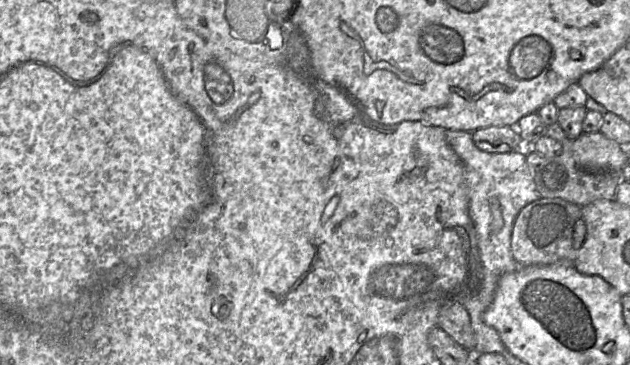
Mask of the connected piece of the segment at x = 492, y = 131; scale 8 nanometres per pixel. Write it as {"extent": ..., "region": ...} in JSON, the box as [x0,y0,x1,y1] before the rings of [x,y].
{"extent":[472,126,522,153],"region":[[[491,126],[472,132],[475,146],[487,153],[509,153],[519,151],[522,139],[516,127]]]}

